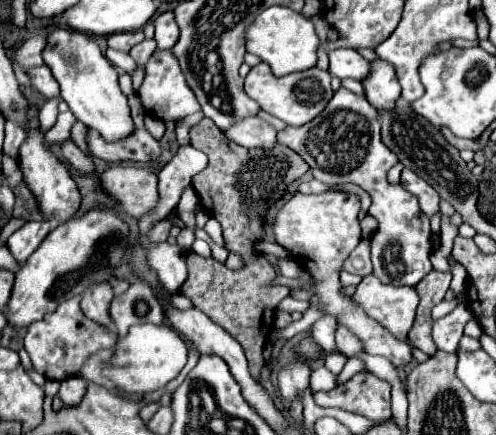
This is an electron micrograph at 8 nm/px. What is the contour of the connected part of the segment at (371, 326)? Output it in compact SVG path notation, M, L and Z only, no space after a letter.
M327 190L321 194L295 194L291 196L283 208L277 212L273 220L273 234L277 244L281 244L293 258L297 258L299 264L305 266L305 270L315 280L315 296L319 302L311 306L299 322L289 324L287 328L279 332L271 332L271 342L277 338L293 338L299 332L305 332L313 326L313 322L319 320L319 316L333 316L337 324L347 326L361 342L363 350L373 356L385 356L393 366L401 368L407 362L411 362L411 346L409 342L399 342L393 338L391 332L387 332L385 326L379 326L373 318L357 306L351 296L343 294L343 286L339 282L339 272L343 268L343 262L347 256L357 248L361 242L361 228L359 228L359 210L361 202L359 196L351 192L339 192L339 190Z

